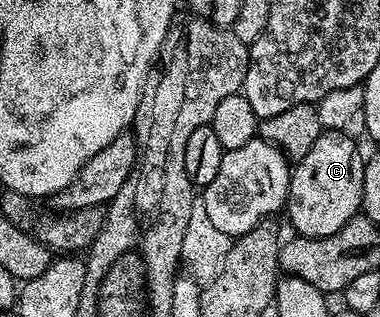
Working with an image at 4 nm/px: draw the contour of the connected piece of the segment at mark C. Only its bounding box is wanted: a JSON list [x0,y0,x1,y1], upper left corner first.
[284,130,364,238]

